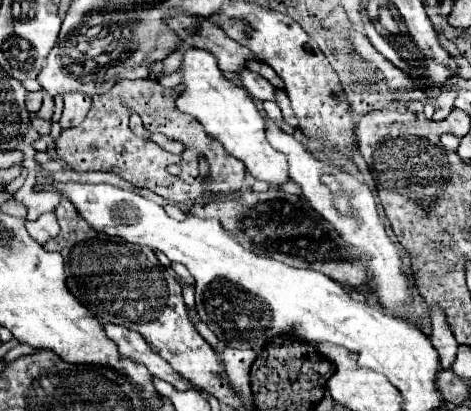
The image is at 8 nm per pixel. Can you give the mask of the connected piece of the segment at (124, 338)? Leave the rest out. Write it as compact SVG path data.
M111 323L103 325L103 329L107 337L117 345L117 351L121 357L145 365L151 371L151 375L171 383L179 391L185 391L191 387L191 383L185 381L177 371L173 371L167 361L163 361L157 353L151 351L151 347L145 343L145 339L137 331L131 331L121 325L111 325Z

